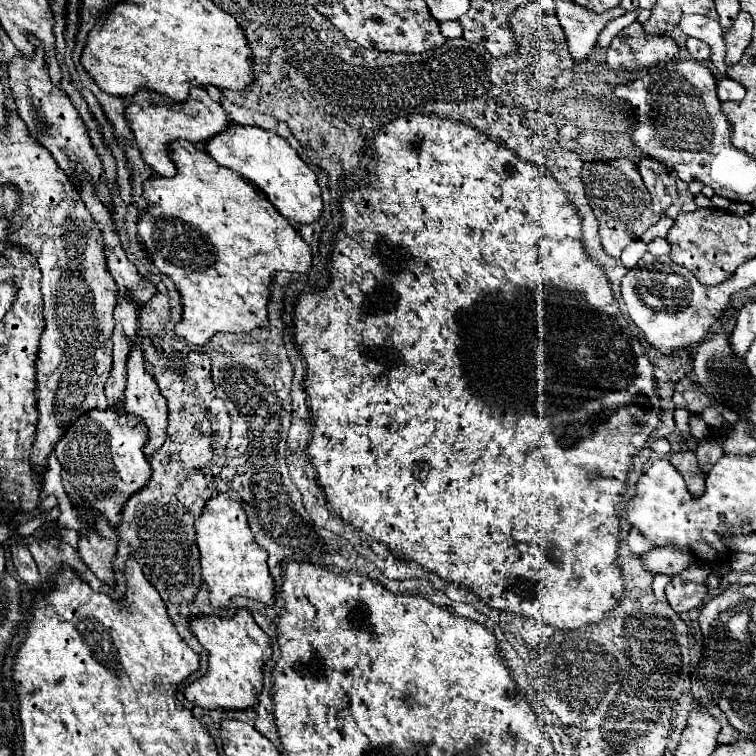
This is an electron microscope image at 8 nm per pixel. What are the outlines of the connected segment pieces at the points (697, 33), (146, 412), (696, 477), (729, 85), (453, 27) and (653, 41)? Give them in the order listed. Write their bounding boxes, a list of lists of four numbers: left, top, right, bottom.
[[680,16,726,72],[124,342,166,458],[668,450,704,496],[718,78,746,102],[440,20,462,38],[606,22,680,72]]

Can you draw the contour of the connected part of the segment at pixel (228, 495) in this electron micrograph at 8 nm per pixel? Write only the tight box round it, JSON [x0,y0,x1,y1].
[194,492,274,608]

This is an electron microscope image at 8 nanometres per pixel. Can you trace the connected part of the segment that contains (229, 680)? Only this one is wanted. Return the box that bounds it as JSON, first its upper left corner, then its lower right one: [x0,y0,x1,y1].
[184,608,270,710]

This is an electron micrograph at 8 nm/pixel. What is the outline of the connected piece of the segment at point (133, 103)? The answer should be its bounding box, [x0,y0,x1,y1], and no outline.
[124,86,232,176]

